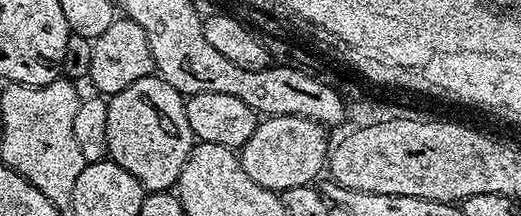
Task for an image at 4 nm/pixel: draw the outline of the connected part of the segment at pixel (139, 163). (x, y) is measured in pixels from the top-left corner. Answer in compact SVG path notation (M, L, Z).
M149 75L138 79L130 87L111 94L108 101L108 157L118 163L118 167L130 171L134 179L144 184L145 190L153 193L171 190L180 180L180 172L186 159L192 154L193 144L185 94L170 87L170 83L163 77Z

